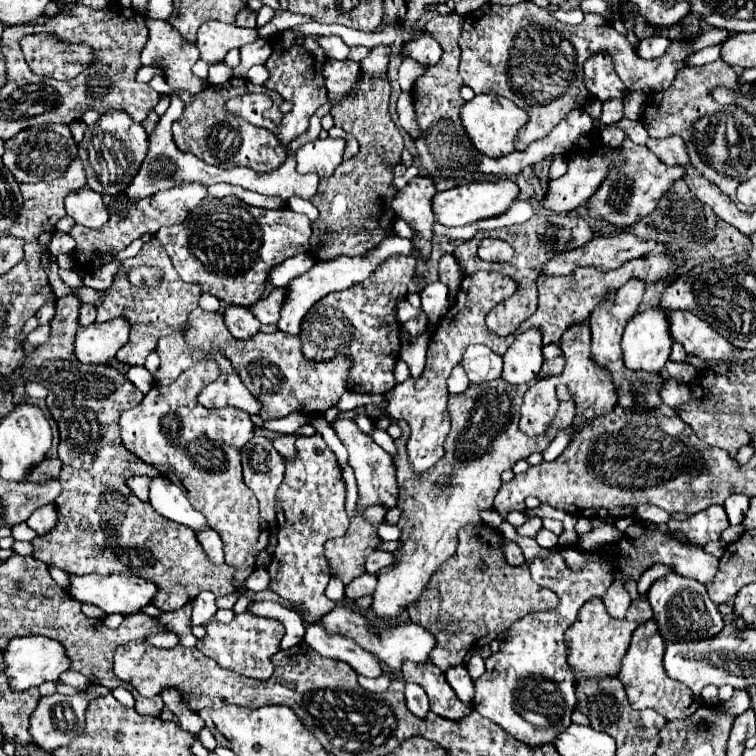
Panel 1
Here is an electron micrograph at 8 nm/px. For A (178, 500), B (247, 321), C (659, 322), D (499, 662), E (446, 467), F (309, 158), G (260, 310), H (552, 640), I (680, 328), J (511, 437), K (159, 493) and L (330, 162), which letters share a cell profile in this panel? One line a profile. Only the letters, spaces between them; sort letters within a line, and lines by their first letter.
A K
B
C
D H
E J
F L
G
I

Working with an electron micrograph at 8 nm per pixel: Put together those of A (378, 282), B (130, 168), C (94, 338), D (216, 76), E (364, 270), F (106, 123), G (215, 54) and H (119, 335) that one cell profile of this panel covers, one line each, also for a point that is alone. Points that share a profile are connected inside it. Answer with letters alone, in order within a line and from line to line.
A
B F
C H
D
E
G

